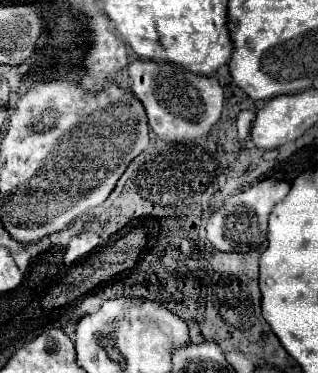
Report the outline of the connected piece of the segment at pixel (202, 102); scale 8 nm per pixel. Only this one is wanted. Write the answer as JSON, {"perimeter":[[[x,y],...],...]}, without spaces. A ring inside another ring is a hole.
{"perimeter":[[[133,61],[127,67],[129,87],[147,113],[149,127],[157,137],[173,143],[189,143],[205,137],[219,121],[223,109],[223,87],[215,77],[195,75],[173,63]]]}

